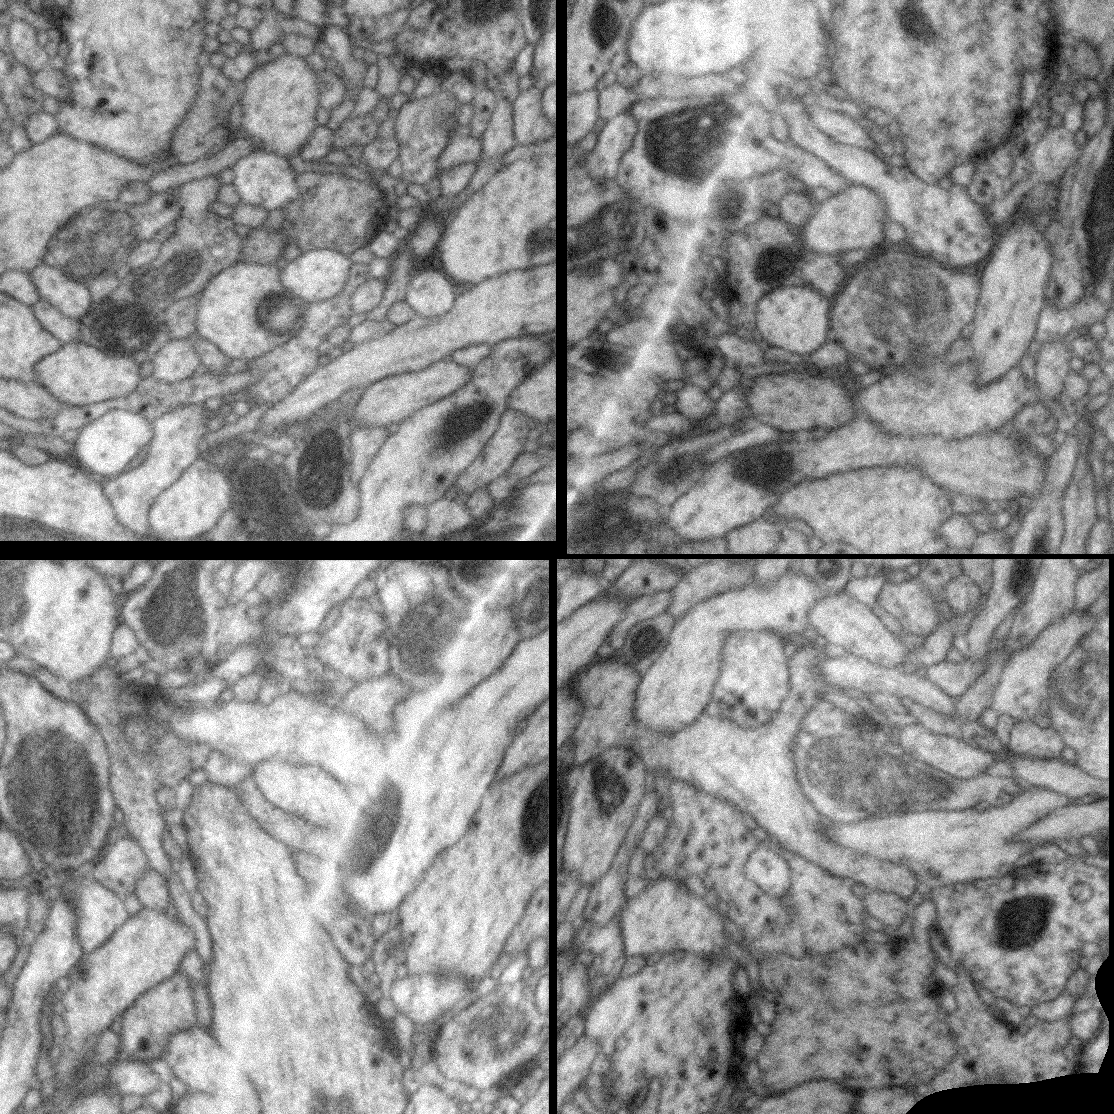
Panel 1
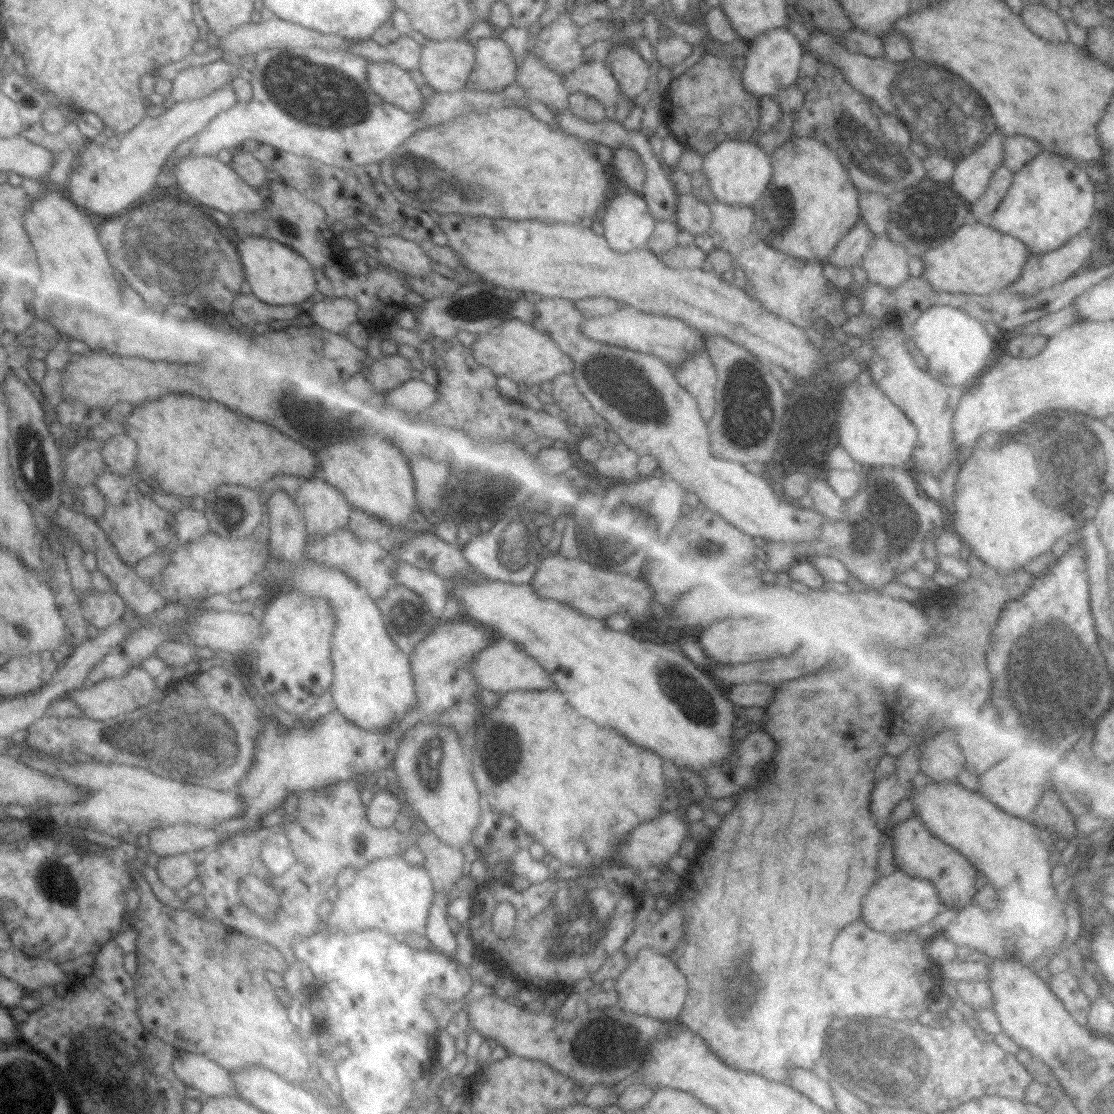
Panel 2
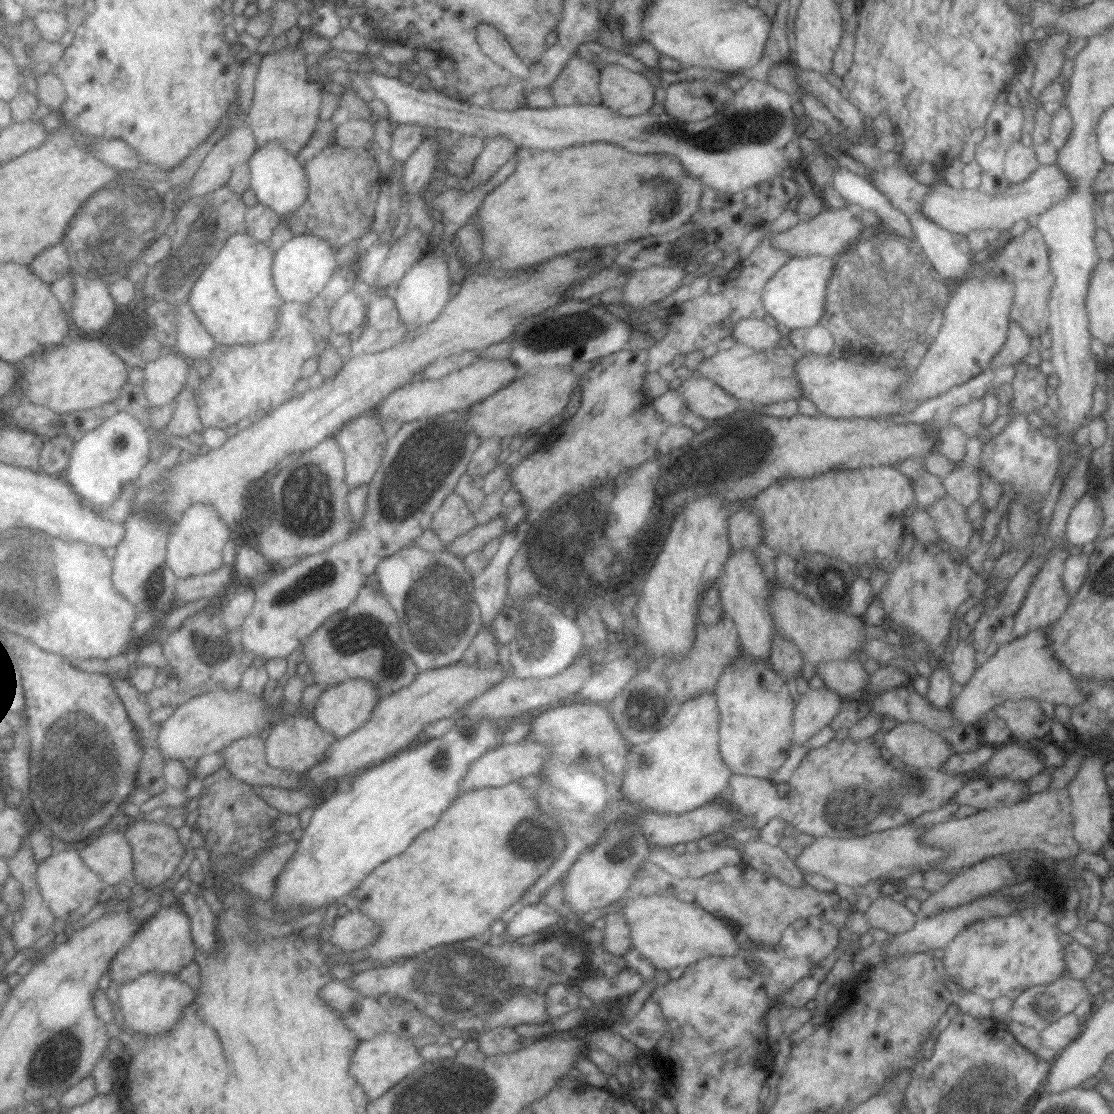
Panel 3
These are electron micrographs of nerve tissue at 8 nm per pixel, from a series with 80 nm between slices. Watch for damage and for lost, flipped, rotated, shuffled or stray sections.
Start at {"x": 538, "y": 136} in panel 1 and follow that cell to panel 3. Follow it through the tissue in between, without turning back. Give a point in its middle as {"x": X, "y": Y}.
{"x": 579, "y": 87}

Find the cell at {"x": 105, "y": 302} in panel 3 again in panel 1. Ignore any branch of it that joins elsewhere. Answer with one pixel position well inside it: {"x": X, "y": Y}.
{"x": 70, "y": 295}

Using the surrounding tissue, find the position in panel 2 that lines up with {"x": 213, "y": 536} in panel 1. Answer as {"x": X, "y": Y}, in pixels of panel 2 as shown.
{"x": 852, "y": 462}

